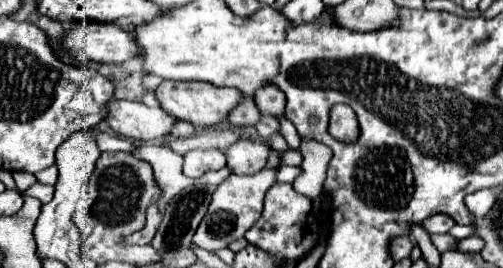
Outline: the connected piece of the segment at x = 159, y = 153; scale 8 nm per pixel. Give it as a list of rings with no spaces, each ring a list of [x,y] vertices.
[[[142,143],[132,149],[132,155],[136,159],[142,159],[152,165],[154,179],[160,187],[160,199],[158,199],[158,211],[164,213],[168,201],[178,195],[184,187],[195,187],[195,181],[184,177],[182,173],[182,155],[174,153],[164,143]]]

